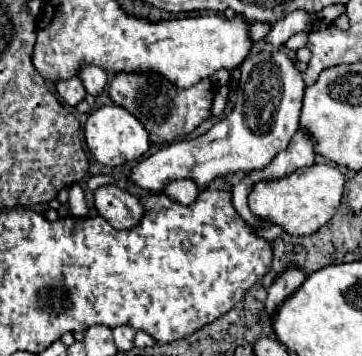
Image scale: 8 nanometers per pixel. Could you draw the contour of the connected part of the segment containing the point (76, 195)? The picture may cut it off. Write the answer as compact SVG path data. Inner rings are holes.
M72 184L68 190L68 206L70 206L70 214L72 216L86 216L88 214L88 204L84 198L84 190L80 184Z

